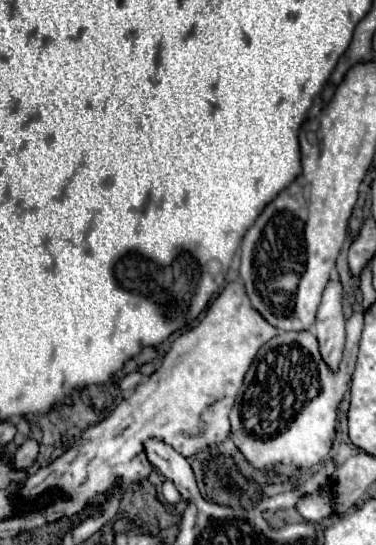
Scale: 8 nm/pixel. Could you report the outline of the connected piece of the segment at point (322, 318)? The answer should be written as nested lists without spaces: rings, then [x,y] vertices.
[[[331,279],[323,291],[323,301],[317,311],[313,333],[319,343],[319,353],[331,371],[337,371],[345,345],[345,317],[341,307],[341,283]]]

